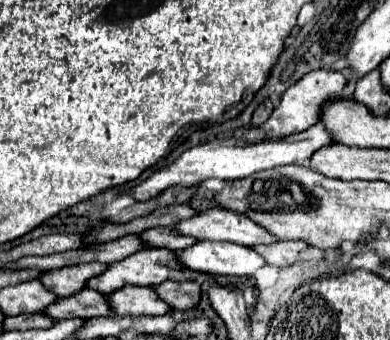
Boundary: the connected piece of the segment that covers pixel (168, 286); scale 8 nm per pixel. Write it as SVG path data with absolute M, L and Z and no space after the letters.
M165 280L157 286L153 286L155 294L165 300L173 310L187 310L197 306L199 296L201 296L201 288L199 282L195 280L187 280L187 282L173 282L173 280Z

